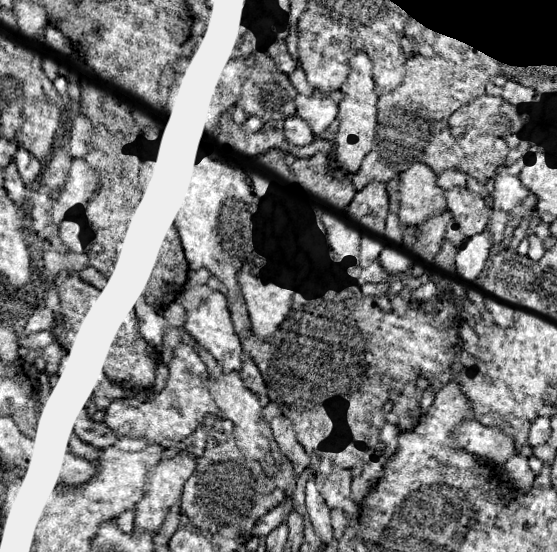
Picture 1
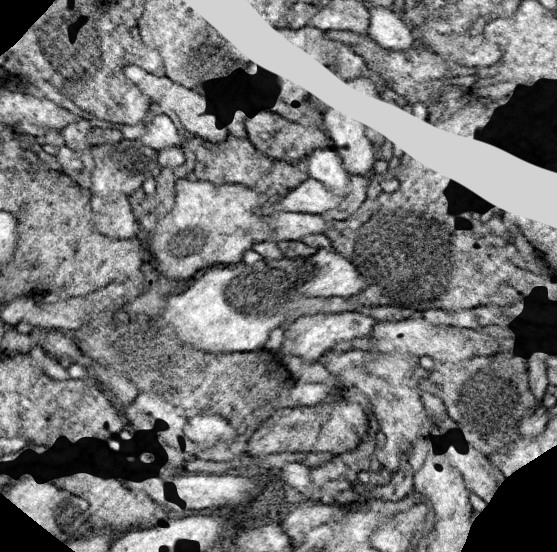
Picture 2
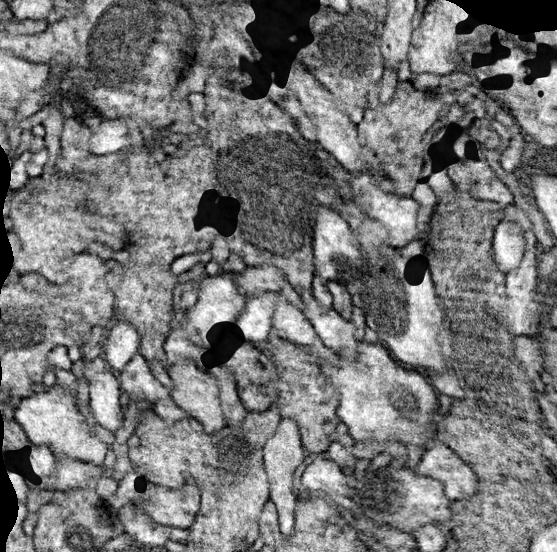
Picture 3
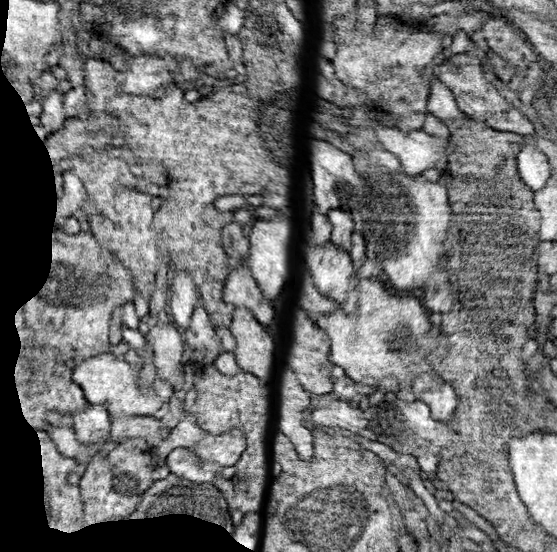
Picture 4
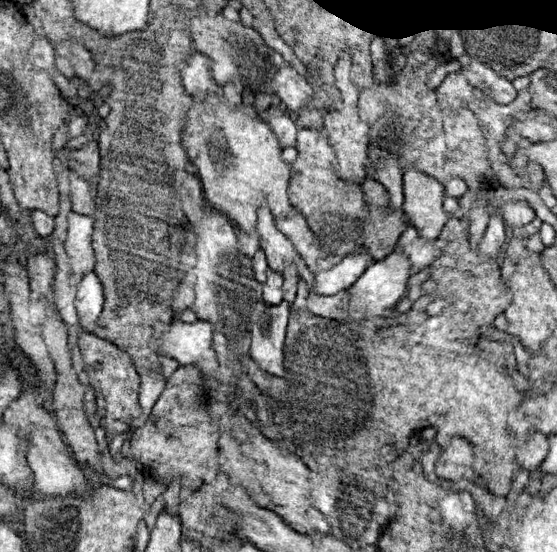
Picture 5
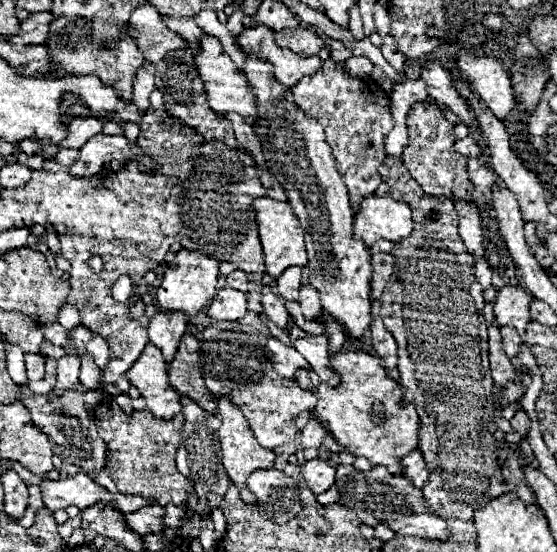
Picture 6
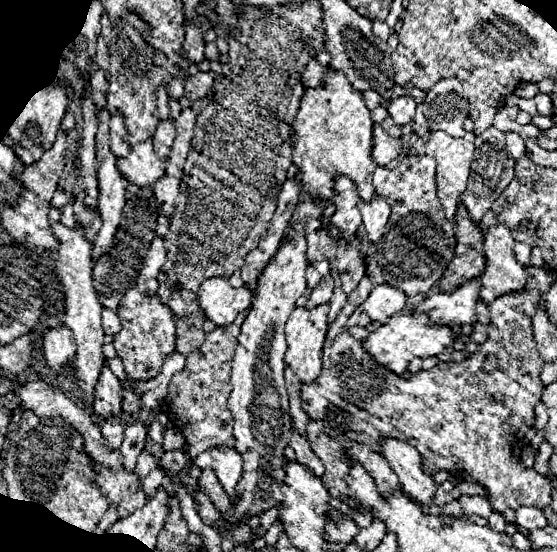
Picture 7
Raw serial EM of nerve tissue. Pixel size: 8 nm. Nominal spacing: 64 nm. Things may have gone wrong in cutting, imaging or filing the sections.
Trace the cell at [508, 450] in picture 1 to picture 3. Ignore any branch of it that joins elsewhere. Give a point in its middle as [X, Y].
[111, 136]

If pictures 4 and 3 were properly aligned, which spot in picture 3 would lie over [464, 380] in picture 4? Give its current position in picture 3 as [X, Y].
[487, 465]

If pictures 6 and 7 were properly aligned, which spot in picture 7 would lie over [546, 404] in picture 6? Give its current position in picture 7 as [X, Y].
[159, 58]

